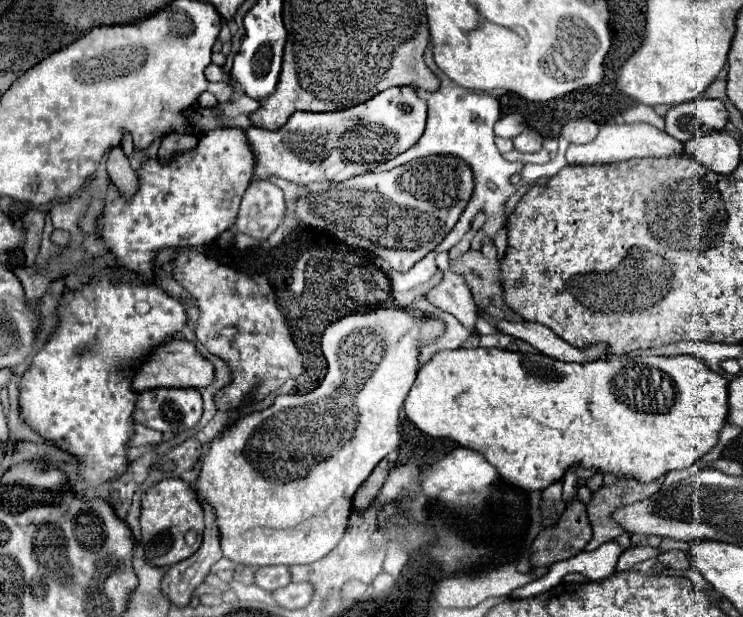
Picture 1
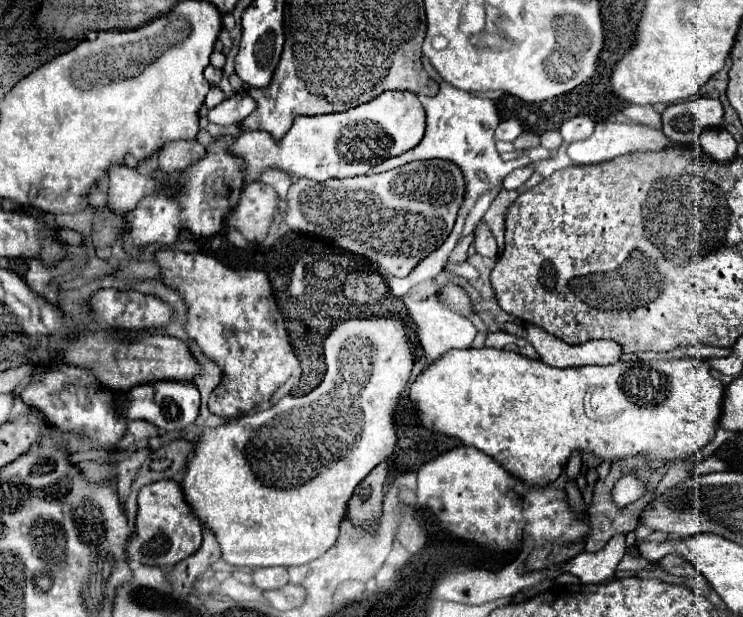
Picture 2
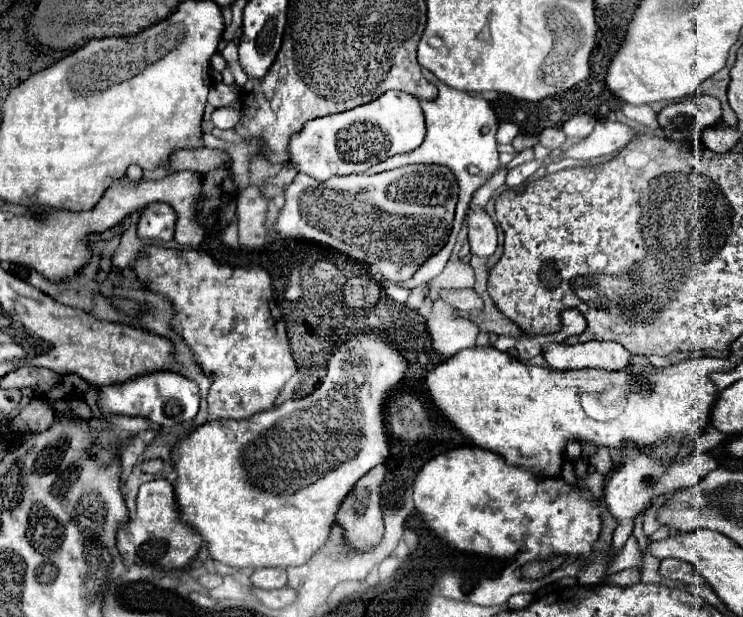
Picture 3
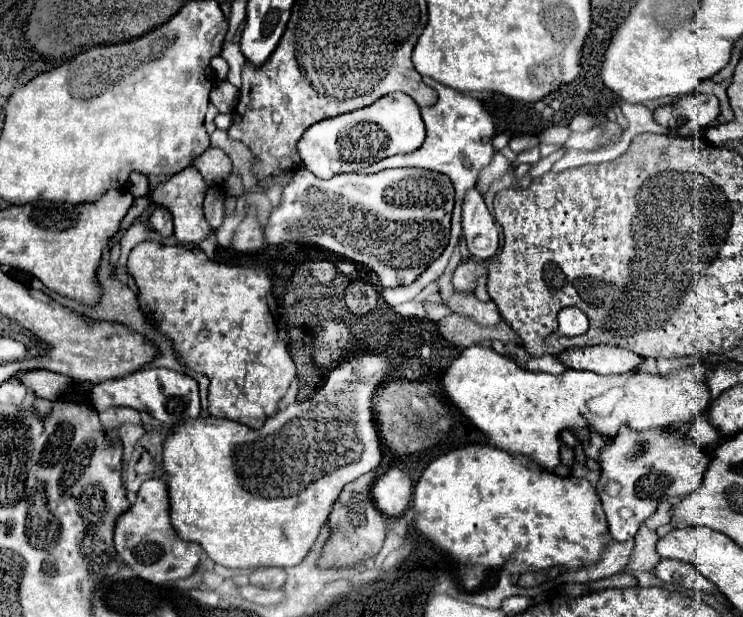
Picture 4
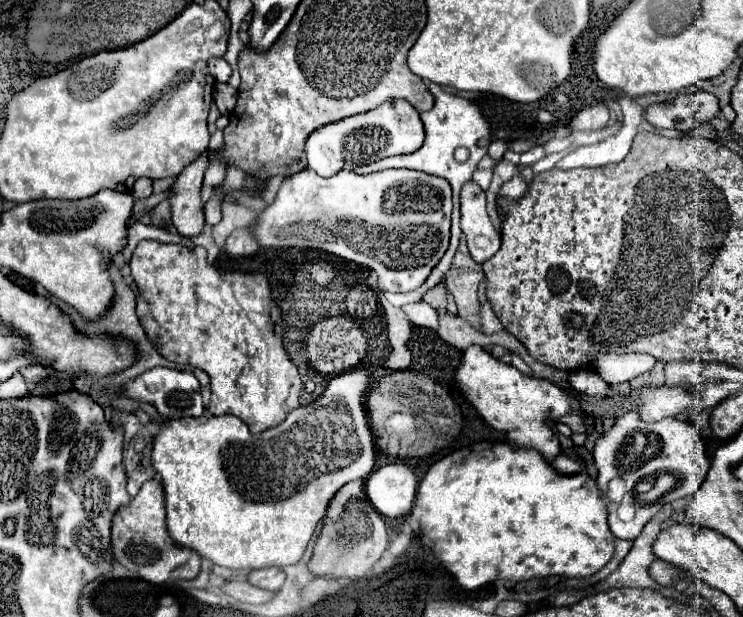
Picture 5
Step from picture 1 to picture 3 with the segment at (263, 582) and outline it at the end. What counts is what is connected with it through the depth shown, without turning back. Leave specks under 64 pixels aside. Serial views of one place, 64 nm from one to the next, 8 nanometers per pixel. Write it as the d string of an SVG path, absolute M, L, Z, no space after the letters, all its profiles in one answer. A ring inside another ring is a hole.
M258 568L250 576L252 586L272 590L286 586L286 570L284 568Z

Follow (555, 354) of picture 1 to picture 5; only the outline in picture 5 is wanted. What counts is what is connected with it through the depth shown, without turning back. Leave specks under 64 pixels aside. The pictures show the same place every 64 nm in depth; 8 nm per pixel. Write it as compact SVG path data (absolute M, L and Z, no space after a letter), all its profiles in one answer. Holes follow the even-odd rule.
M604 354L596 356L594 370L608 382L608 384L620 384L630 382L632 378L642 376L644 372L650 372L658 360L650 354Z

